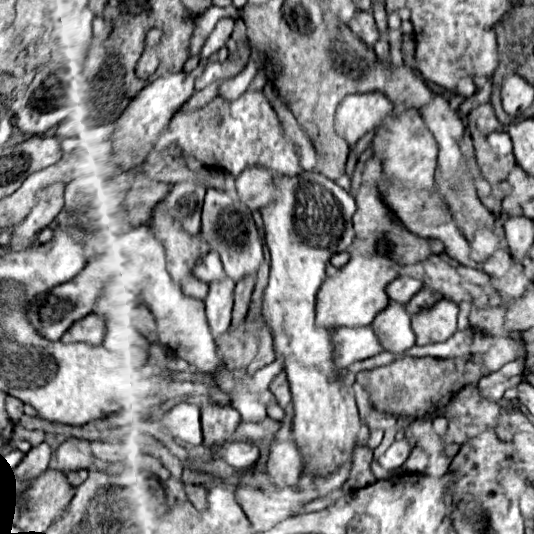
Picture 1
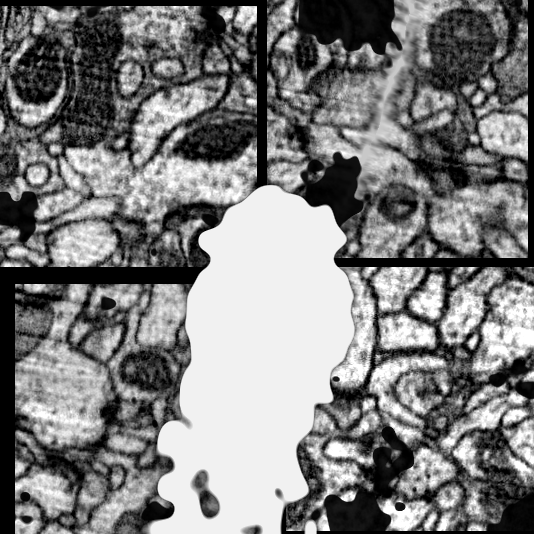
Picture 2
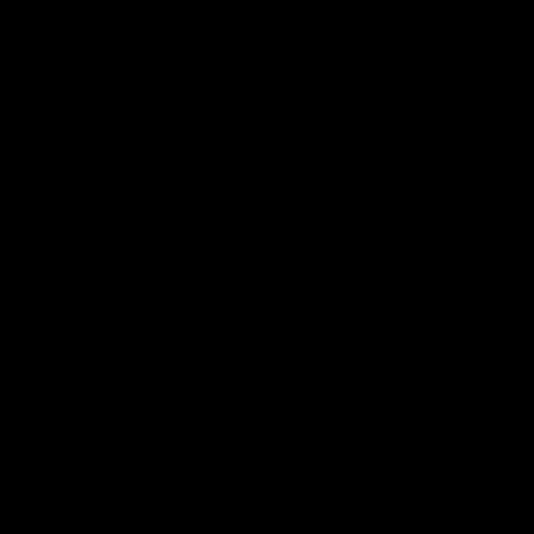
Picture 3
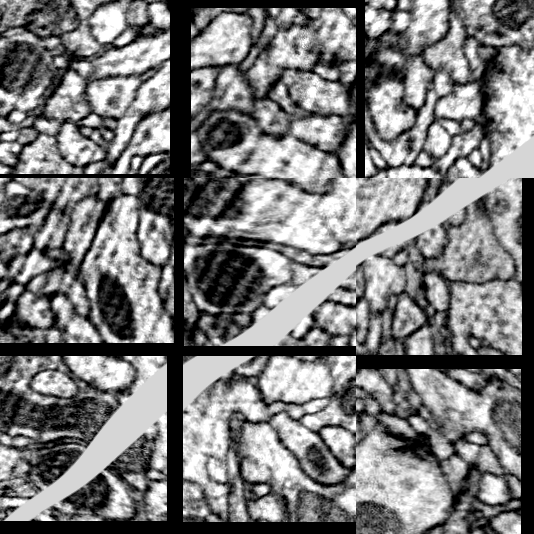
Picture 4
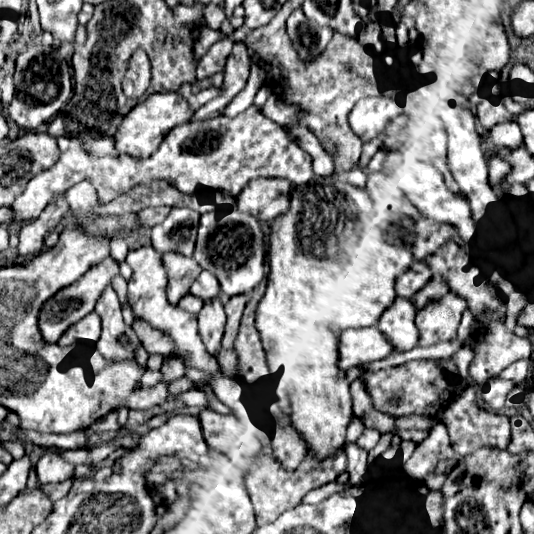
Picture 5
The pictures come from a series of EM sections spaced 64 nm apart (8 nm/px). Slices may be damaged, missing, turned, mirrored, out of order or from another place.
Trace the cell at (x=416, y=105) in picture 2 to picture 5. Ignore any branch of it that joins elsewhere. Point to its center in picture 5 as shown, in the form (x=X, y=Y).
(x=324, y=90)

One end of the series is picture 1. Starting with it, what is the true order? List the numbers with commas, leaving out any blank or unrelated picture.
1, 5, 4, 2

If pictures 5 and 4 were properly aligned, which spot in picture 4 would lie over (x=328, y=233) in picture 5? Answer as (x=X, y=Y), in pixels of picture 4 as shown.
(x=200, y=184)

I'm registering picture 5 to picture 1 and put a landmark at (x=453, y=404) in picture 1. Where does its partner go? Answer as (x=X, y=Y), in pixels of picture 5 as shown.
(x=454, y=409)

